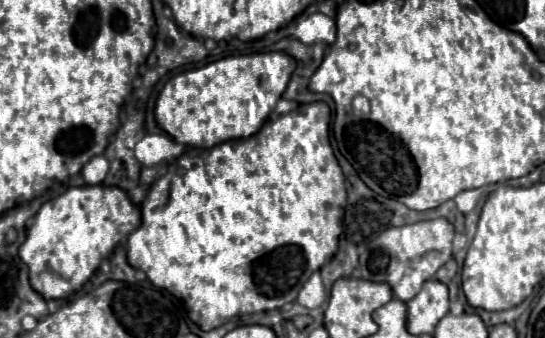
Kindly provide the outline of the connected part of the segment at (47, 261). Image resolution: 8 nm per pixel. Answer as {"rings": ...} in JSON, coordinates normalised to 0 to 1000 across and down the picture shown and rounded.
{"rings":[[[132,553],[110,583],[81,601],[51,678],[48,713],[37,725],[37,766],[55,796],[55,843],[84,891],[125,885],[143,867],[154,837],[183,790],[217,713],[257,666],[257,618],[239,595],[235,571],[217,553]]]}

